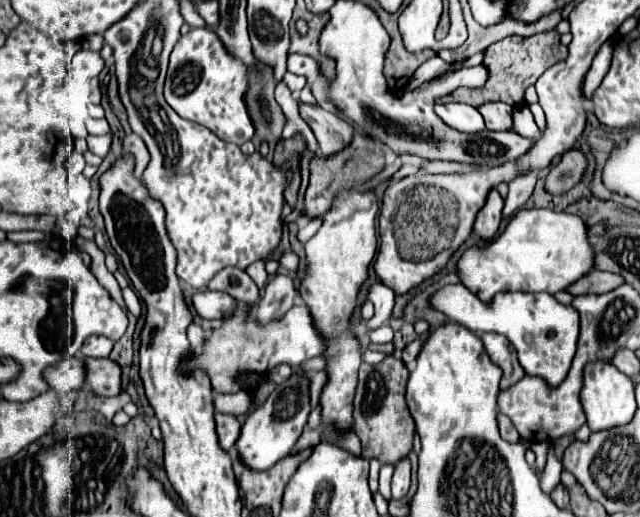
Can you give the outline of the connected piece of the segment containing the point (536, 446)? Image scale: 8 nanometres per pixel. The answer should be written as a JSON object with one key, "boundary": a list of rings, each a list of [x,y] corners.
{"boundary":[[[537,441],[537,443],[531,443],[533,445],[533,451],[535,451],[535,455],[537,455],[537,461],[535,461],[535,465],[537,465],[537,475],[543,471],[543,465],[545,465],[545,459],[547,459],[547,445],[551,445],[551,441]]]}

